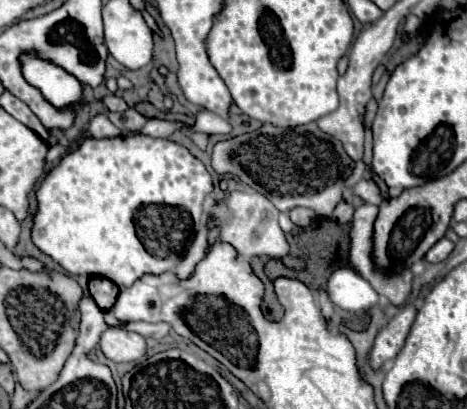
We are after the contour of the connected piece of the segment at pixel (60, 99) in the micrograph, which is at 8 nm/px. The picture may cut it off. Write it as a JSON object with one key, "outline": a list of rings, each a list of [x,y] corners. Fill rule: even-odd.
{"outline":[[[29,53],[21,55],[25,79],[37,87],[43,97],[55,107],[73,107],[80,109],[83,105],[83,85],[61,67],[41,61]]]}

